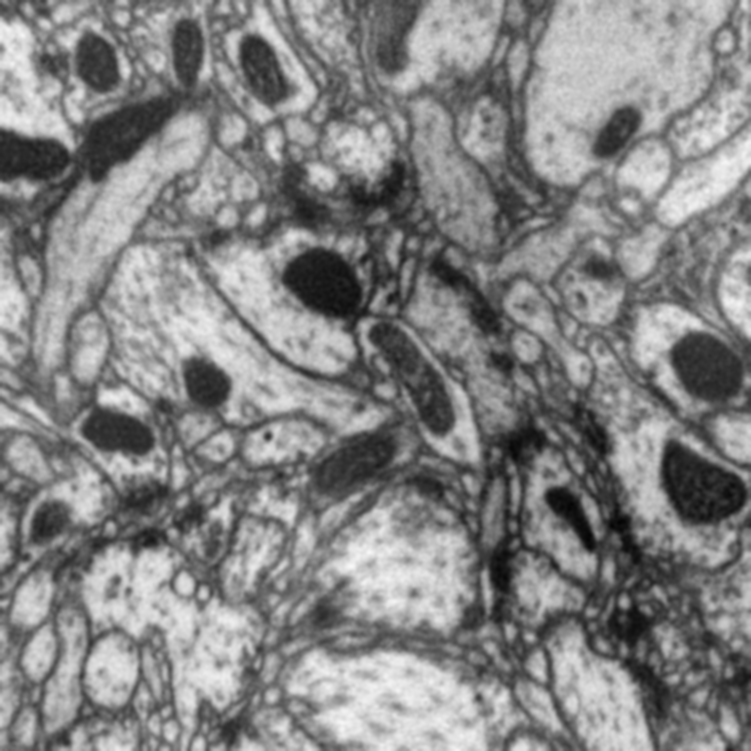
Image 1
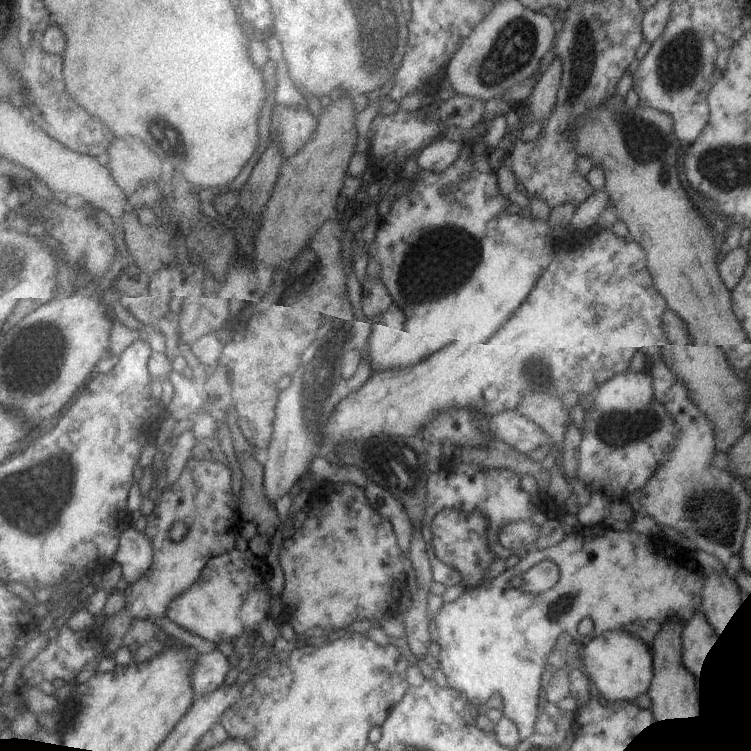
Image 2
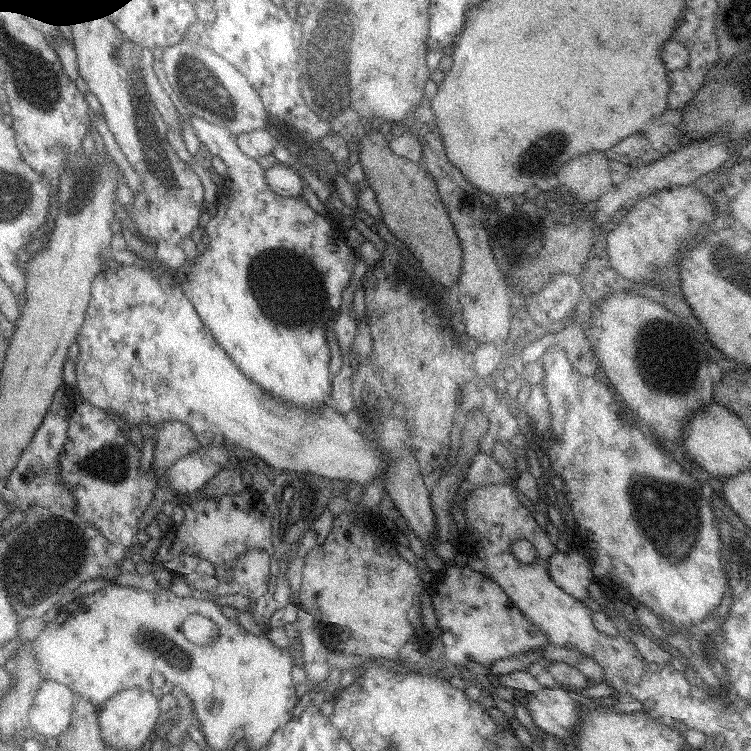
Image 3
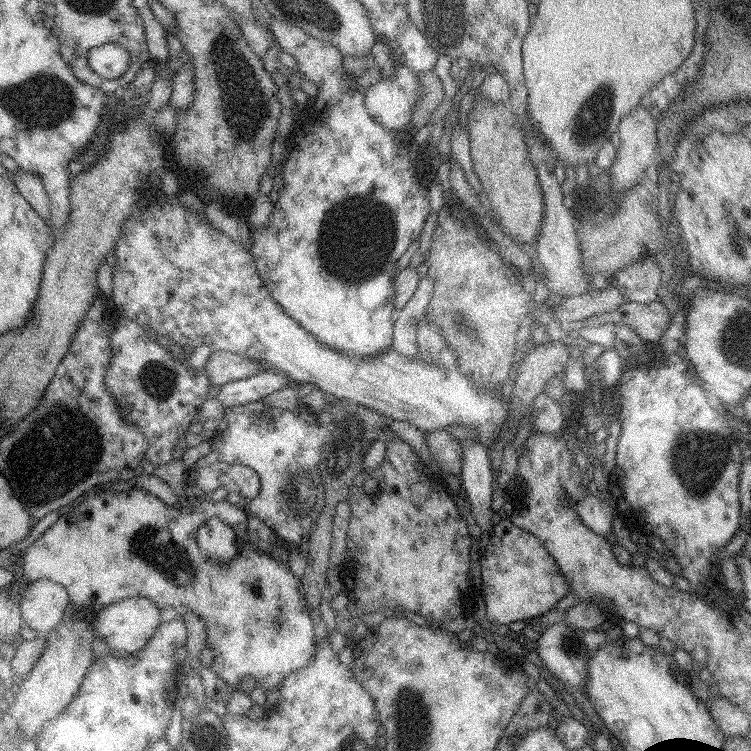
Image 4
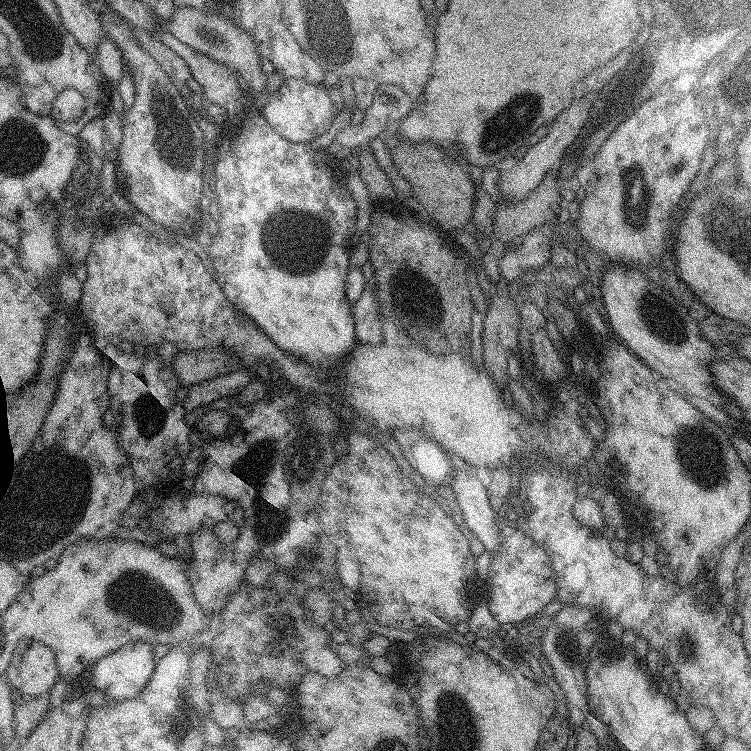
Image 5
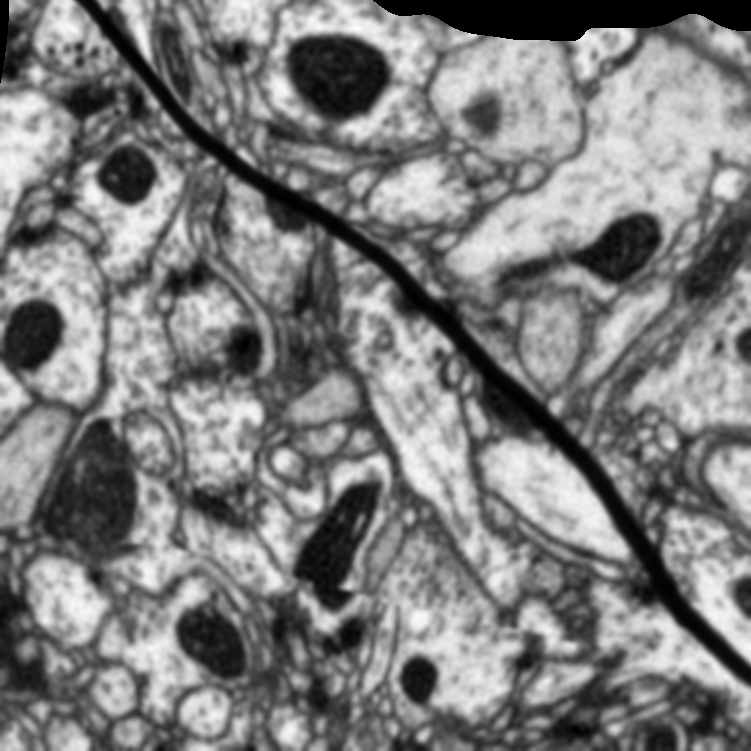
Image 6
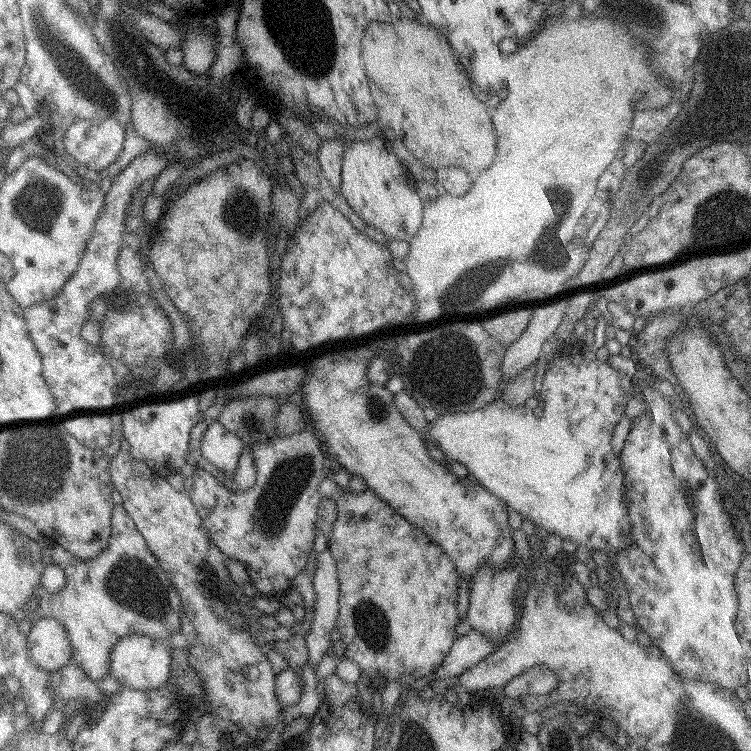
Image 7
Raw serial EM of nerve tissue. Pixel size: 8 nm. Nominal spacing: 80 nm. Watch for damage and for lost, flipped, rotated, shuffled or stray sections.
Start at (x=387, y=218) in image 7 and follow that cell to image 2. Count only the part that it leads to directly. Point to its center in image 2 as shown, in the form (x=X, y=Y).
(x=440, y=154)

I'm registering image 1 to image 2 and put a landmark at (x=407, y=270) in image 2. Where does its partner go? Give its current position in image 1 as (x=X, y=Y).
(x=351, y=285)

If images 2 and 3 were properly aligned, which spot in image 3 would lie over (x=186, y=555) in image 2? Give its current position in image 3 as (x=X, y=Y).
(x=519, y=574)

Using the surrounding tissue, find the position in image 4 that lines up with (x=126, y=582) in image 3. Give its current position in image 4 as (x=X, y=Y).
(x=137, y=486)

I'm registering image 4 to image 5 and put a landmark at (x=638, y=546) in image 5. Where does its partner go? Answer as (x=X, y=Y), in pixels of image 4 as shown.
(x=637, y=552)

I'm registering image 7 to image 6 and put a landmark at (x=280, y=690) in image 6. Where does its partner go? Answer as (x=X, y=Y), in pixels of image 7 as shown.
(x=221, y=637)

